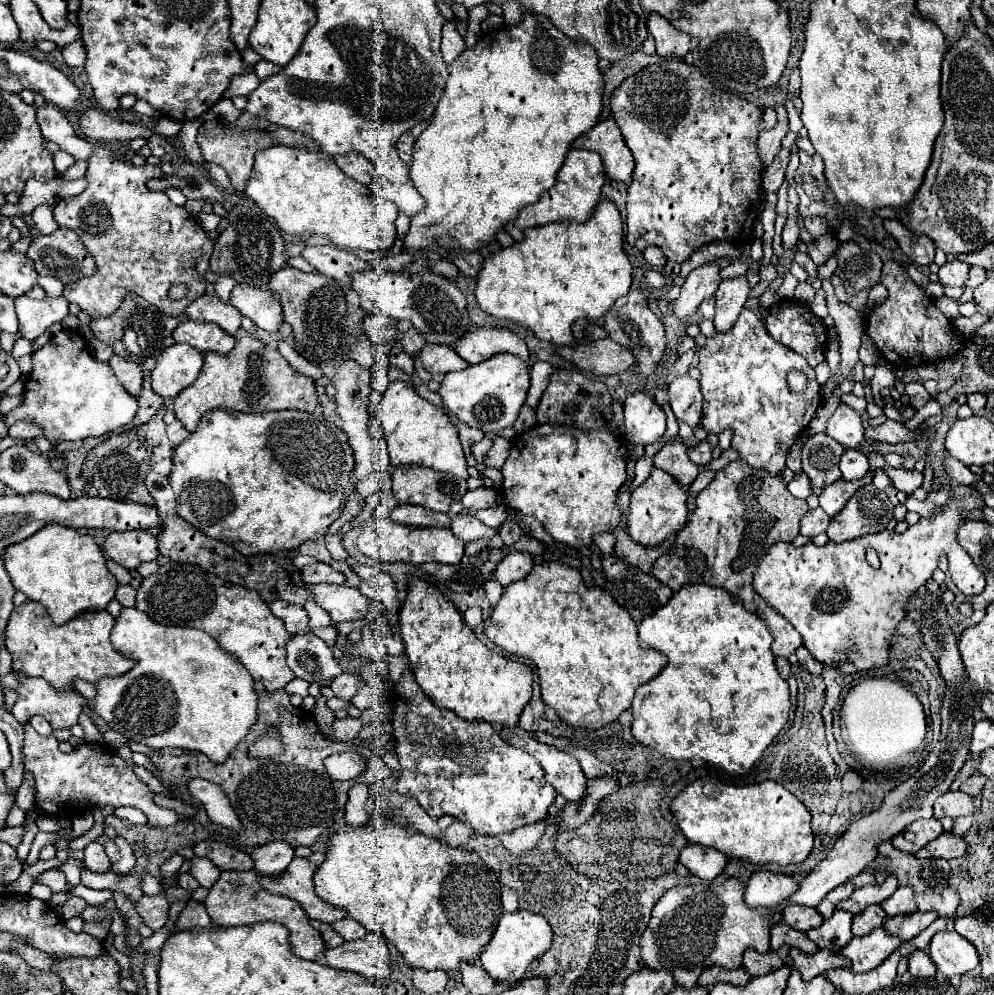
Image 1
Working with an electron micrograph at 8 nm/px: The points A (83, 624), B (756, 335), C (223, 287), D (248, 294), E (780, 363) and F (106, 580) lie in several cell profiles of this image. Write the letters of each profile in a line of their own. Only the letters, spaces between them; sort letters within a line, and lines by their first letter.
A
B E
C
D
F

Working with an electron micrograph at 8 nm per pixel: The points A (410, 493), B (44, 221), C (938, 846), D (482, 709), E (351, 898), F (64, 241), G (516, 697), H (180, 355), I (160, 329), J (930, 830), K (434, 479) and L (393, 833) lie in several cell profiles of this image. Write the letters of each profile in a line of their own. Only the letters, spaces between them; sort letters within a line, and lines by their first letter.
A K
B
C
D G
E L
F
H
I
J

